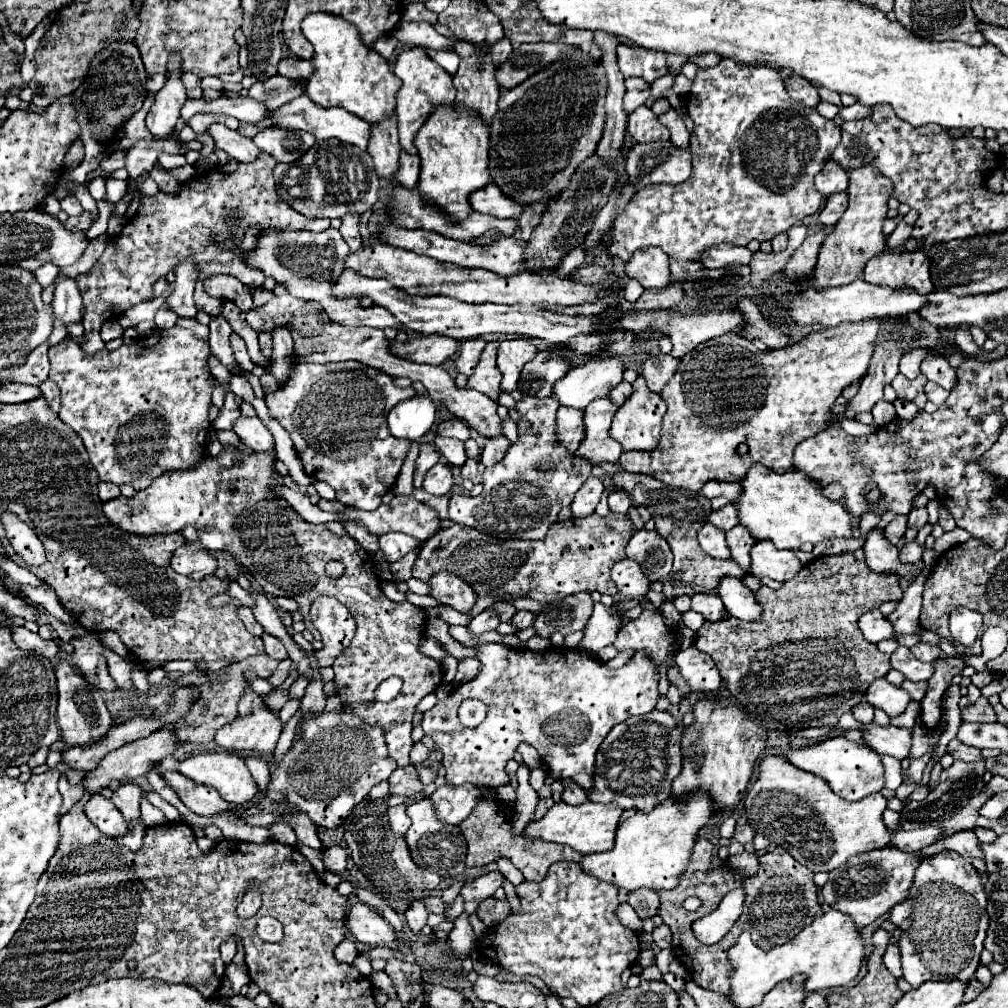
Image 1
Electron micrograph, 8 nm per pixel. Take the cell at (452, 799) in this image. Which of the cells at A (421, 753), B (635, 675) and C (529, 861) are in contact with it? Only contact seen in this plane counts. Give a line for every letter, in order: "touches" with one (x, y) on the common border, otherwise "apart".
A: apart
B: touches (463, 784)
C: touches (471, 812)

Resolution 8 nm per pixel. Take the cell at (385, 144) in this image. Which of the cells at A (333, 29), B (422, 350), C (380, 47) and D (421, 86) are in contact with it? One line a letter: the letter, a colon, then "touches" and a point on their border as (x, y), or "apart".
A: touches (383, 118)
B: apart
C: apart
D: touches (397, 132)

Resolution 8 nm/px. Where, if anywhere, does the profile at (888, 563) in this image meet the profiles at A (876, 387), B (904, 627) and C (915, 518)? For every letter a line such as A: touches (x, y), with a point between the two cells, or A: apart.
A: apart
B: touches (919, 572)
C: apart

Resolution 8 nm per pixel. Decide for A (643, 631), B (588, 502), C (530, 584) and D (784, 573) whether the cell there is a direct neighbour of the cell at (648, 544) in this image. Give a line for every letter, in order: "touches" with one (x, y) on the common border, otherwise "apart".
A: apart
B: apart
C: touches (626, 545)
D: apart

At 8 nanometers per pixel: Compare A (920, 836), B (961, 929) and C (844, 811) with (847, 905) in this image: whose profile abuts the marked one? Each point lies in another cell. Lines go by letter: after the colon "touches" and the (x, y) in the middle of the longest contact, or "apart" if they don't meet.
A: touches (902, 849)
B: touches (909, 887)
C: touches (859, 854)

